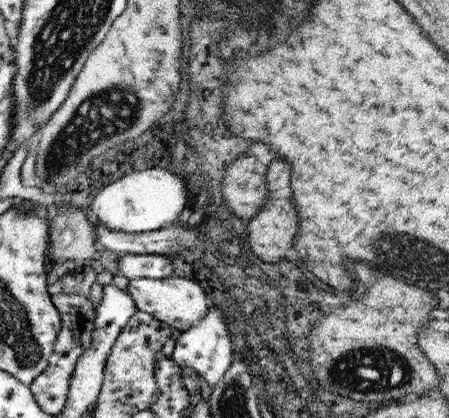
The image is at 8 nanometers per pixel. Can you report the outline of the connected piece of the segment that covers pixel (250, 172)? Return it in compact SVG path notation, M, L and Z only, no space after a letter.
M244 153L226 169L222 181L224 201L241 219L256 216L259 208L269 200L266 172L268 166Z

